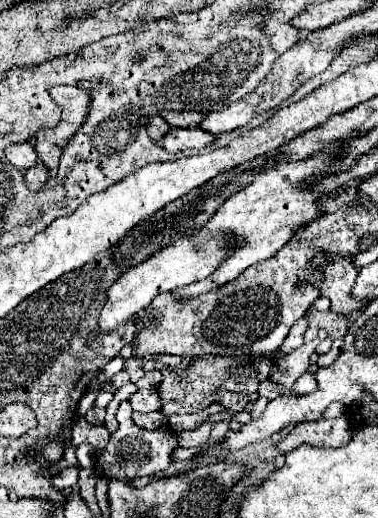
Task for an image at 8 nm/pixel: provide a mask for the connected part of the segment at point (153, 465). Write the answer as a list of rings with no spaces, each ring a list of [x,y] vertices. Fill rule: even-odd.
[[[121,401],[119,411],[117,411],[117,421],[119,429],[111,433],[111,439],[105,449],[97,453],[97,463],[95,471],[107,479],[135,479],[135,477],[145,477],[145,475],[161,475],[163,471],[169,469],[171,465],[171,451],[177,447],[177,435],[171,433],[169,429],[141,429],[133,423],[131,419],[131,405],[129,401]]]

